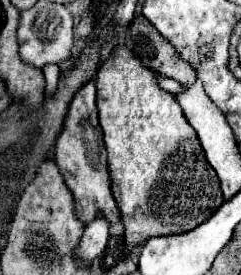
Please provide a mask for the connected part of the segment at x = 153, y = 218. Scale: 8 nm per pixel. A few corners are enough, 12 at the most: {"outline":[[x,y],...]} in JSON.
{"outline":[[117,46],[95,78],[125,248],[223,204],[175,96]]}

